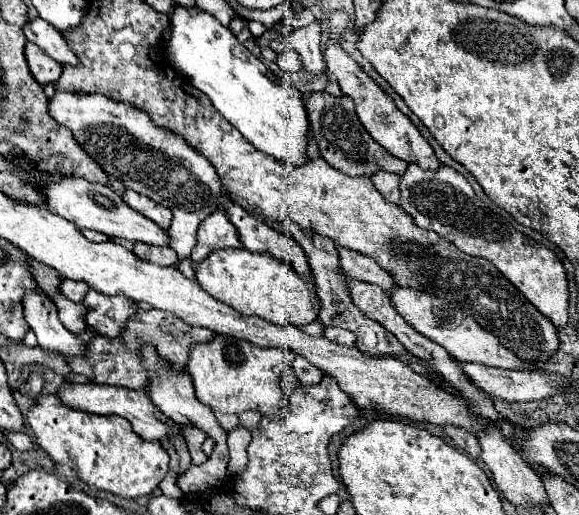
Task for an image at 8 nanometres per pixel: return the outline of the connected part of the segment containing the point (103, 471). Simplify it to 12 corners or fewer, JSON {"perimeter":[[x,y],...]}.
{"perimeter":[[49,394],[29,410],[39,446],[97,490],[149,496],[163,444],[121,416]]}

